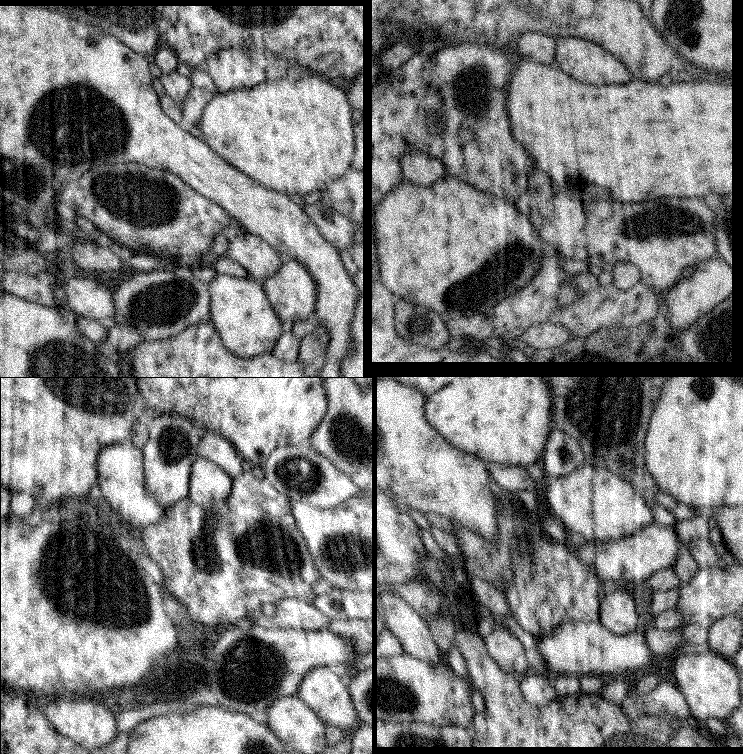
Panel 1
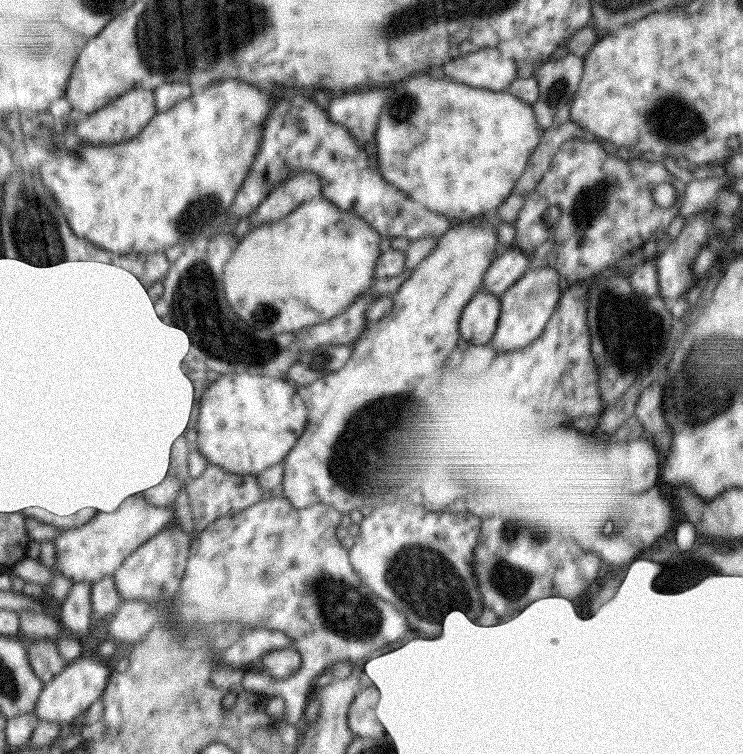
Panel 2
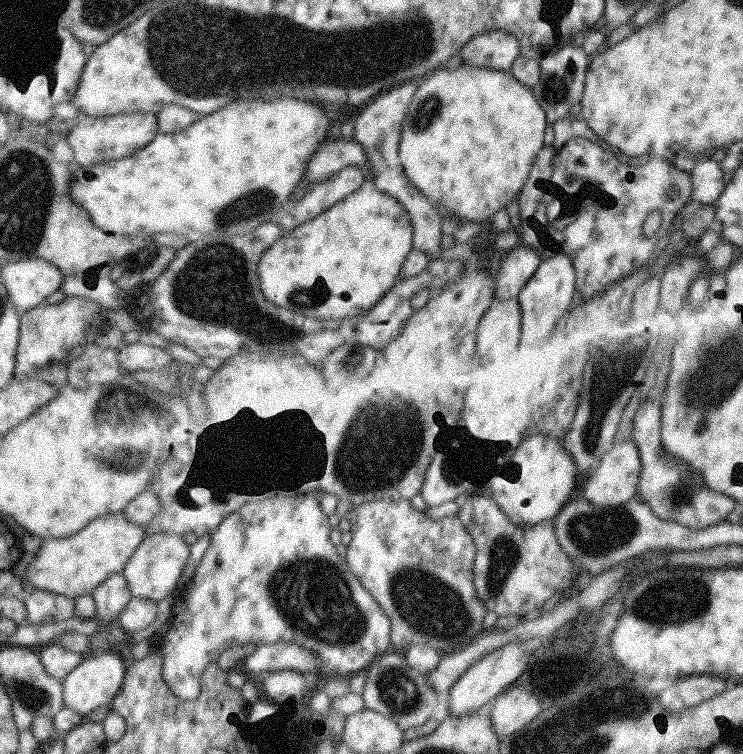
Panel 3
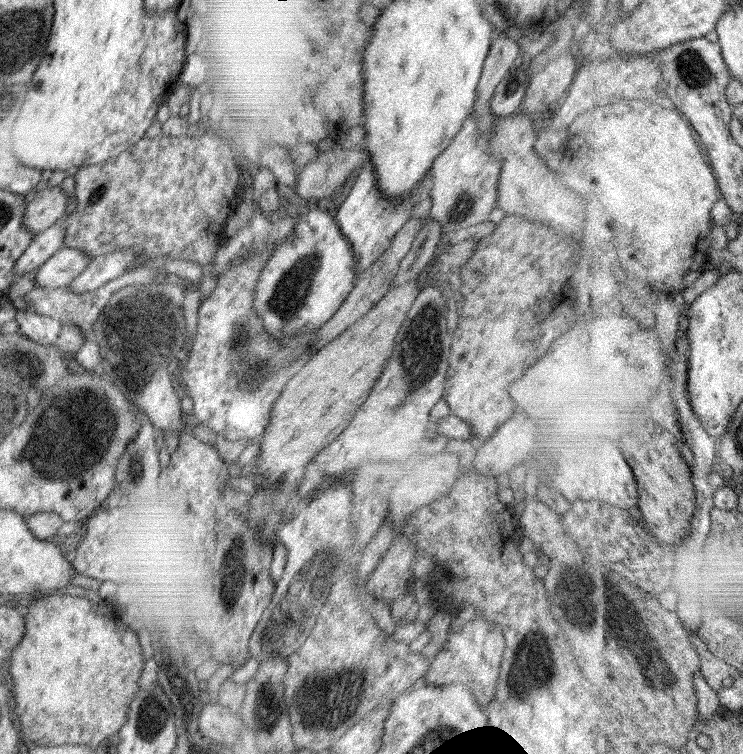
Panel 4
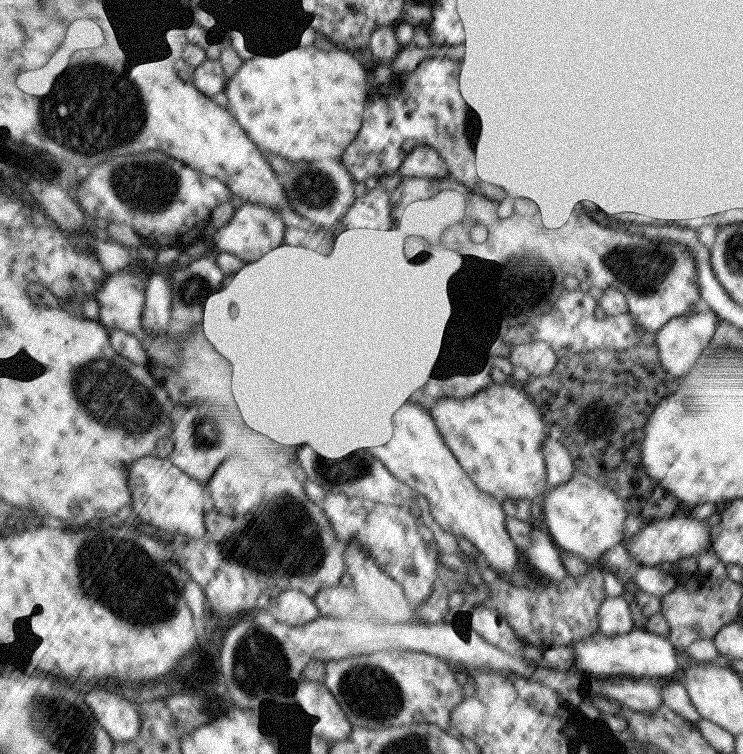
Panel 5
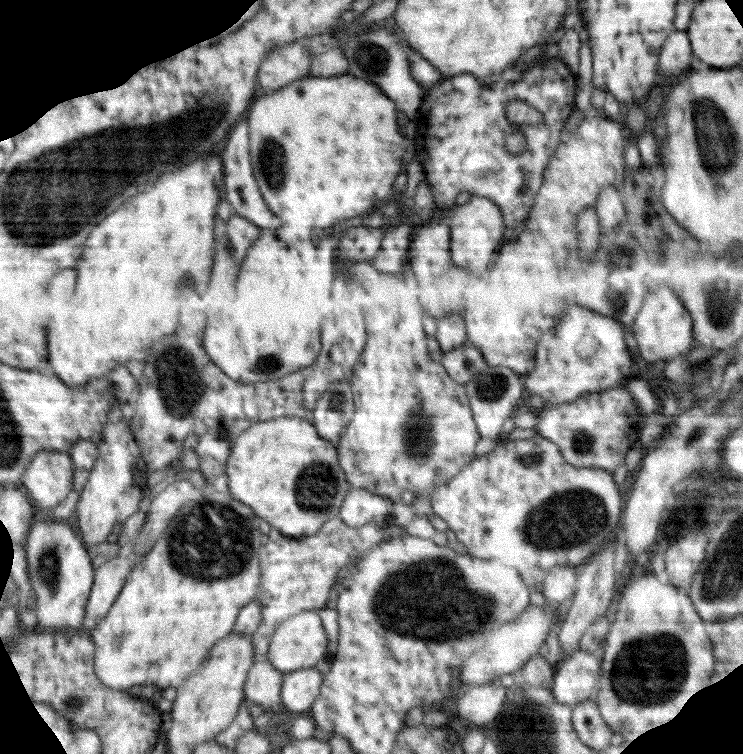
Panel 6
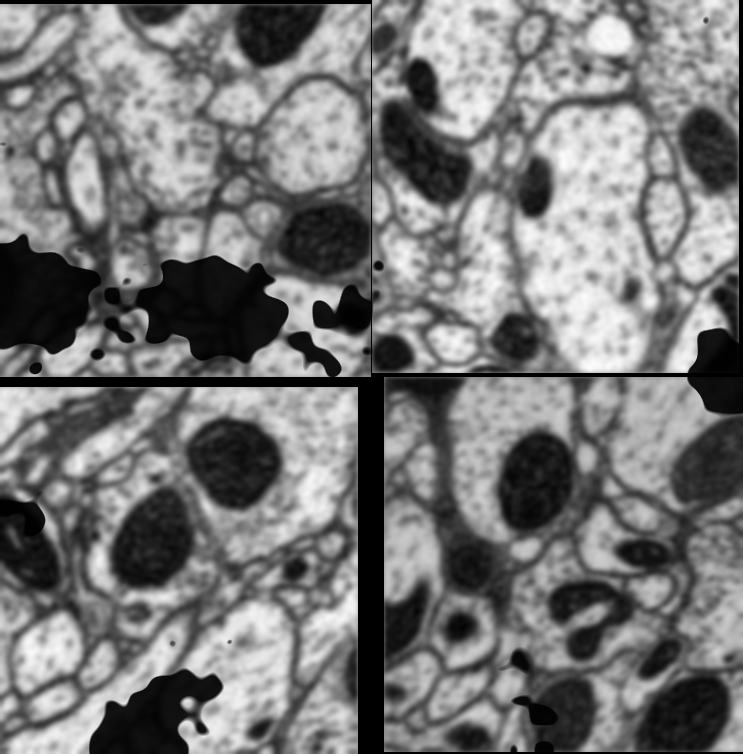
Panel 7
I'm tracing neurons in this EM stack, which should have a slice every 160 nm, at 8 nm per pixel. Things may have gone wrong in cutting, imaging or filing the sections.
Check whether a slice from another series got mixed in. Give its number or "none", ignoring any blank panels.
4

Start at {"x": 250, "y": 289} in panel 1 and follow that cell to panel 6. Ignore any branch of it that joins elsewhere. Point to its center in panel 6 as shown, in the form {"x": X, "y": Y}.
{"x": 476, "y": 229}

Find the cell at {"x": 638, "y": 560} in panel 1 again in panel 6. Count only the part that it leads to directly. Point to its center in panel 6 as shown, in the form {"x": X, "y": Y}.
{"x": 299, "y": 643}

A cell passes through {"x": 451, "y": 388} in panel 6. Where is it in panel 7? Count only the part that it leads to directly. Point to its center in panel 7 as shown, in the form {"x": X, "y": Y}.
{"x": 316, "y": 16}

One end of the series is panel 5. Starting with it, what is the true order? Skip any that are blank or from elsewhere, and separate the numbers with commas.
5, 1, 7, 2, 3, 6

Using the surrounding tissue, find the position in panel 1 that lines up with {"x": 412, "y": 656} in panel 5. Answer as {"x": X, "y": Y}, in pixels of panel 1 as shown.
{"x": 436, "y": 651}

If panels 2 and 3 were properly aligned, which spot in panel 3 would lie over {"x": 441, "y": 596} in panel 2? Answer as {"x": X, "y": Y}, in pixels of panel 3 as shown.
{"x": 420, "y": 601}

